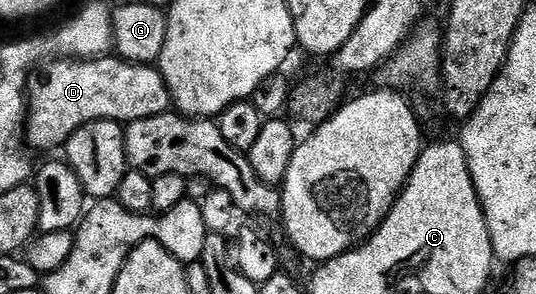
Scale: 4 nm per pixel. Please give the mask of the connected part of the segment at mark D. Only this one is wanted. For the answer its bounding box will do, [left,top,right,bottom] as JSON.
[24,56,171,150]

